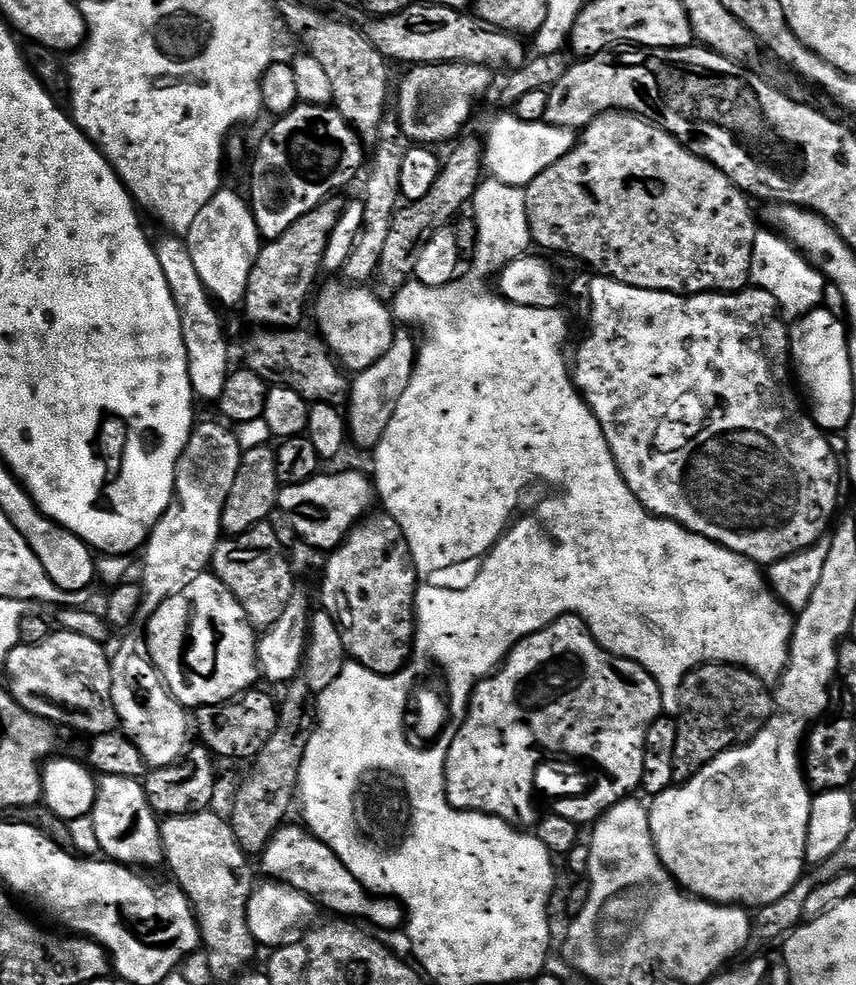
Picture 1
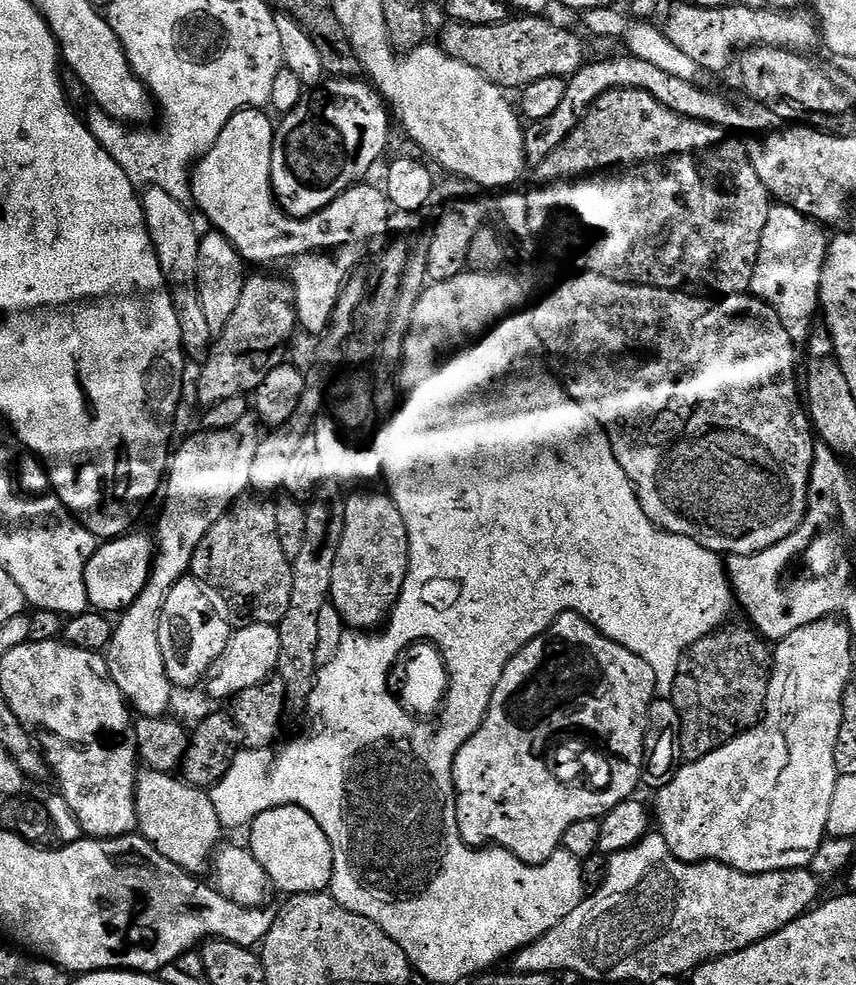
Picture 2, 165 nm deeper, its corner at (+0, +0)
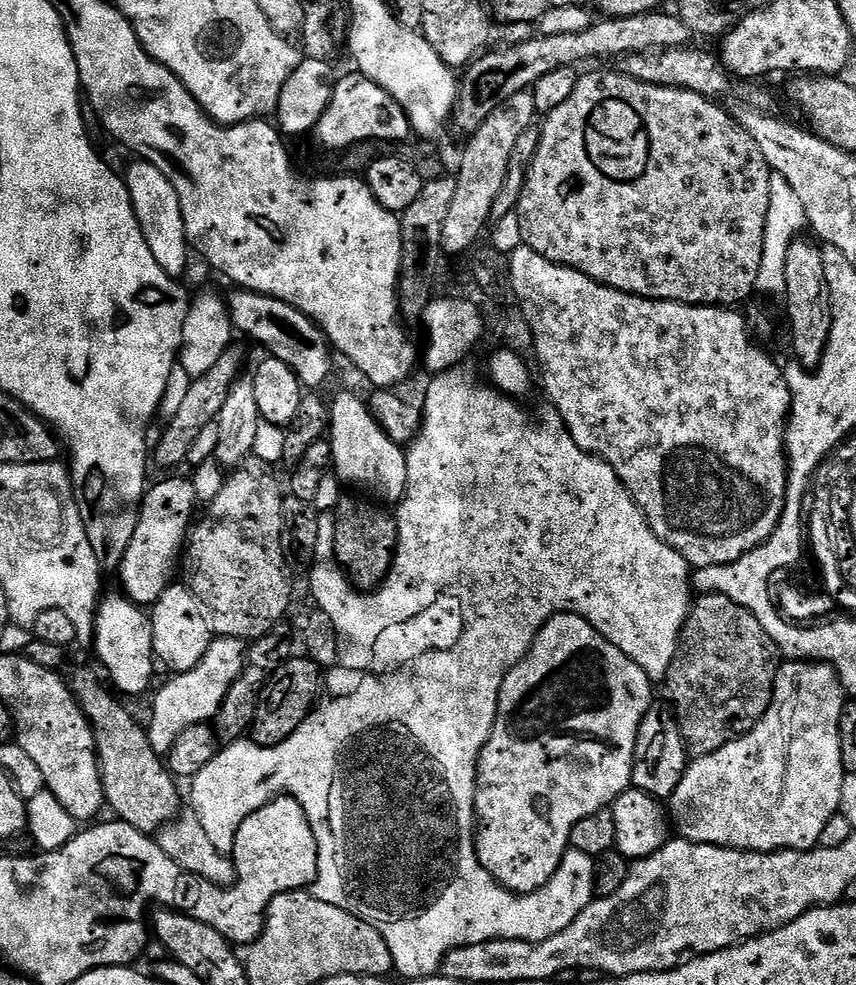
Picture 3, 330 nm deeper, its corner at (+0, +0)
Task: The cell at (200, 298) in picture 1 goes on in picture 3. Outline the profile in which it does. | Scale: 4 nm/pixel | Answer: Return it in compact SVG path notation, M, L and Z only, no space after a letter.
M139 158L133 161L128 172L123 173L124 184L130 190L130 202L134 202L136 217L146 238L146 246L150 246L150 254L154 254L158 266L162 266L166 274L183 277L183 272L188 268L190 245L186 222L182 218L182 202L178 202L178 190L170 186L170 178L166 178L166 174L158 170L158 166Z

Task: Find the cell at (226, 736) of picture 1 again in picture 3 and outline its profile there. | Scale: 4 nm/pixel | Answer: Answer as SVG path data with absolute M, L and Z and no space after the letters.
M296 659L285 660L275 672L269 675L268 683L260 691L258 710L250 729L251 739L257 744L271 746L290 738L290 734L294 734L294 730L302 726L304 719L316 706L316 701L322 692L322 669L313 660Z

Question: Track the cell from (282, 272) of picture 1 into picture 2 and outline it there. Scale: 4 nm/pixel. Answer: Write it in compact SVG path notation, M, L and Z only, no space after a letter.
M249 275L242 286L242 294L238 297L238 307L230 314L230 322L213 339L207 356L203 357L200 368L200 381L196 384L196 396L211 406L218 402L226 402L226 398L247 397L255 393L262 382L266 382L266 374L274 370L284 359L284 343L298 332L296 315L296 289L291 280L280 276Z

